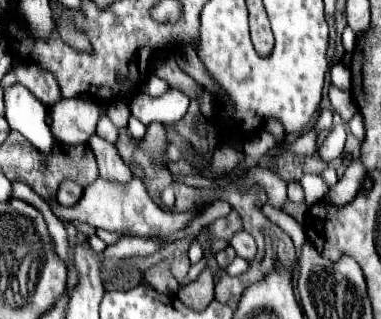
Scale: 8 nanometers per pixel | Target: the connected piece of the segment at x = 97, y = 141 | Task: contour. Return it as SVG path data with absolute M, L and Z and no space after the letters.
M91 136L89 146L97 158L99 174L103 180L117 180L119 184L127 184L127 180L133 180L133 174L129 166L121 160L115 144L109 144L99 136Z

